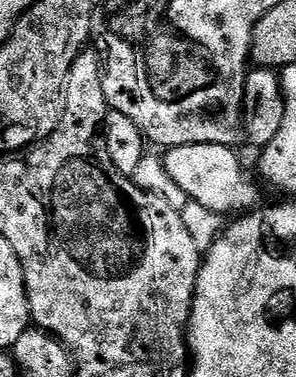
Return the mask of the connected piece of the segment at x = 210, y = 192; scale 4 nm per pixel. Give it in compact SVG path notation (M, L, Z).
M174 145L166 153L169 153L163 157L166 173L183 189L190 202L202 204L220 215L237 215L258 204L258 182L249 178L250 174L240 165L230 146Z

